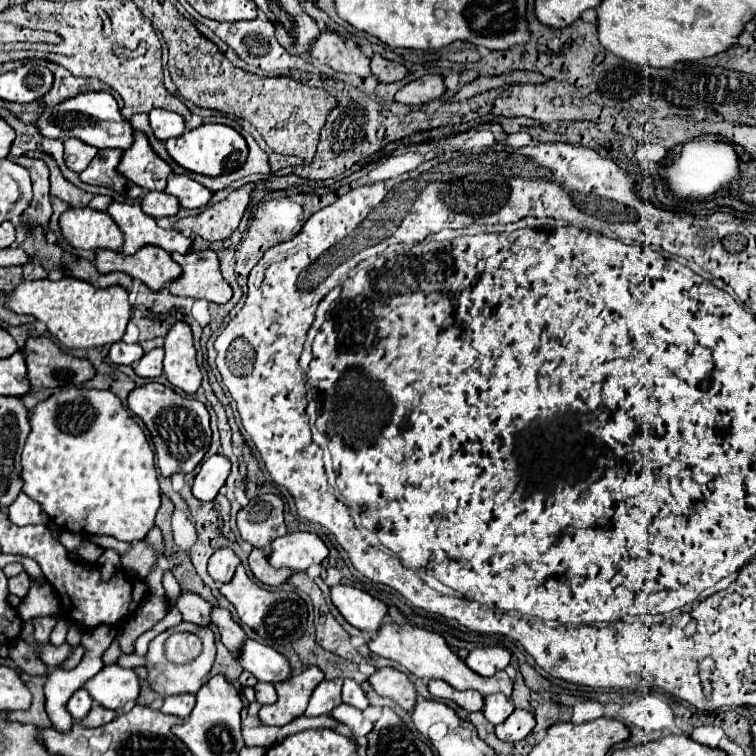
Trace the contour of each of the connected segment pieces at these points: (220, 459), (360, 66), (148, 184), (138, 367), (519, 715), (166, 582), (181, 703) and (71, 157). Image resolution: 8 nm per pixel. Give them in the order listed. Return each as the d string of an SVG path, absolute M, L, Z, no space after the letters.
M215 454L209 460L205 460L193 482L193 496L201 502L213 500L219 488L225 484L229 472L231 472L231 462L225 456Z
M323 32L313 42L311 58L315 58L317 62L333 68L335 72L355 74L359 78L367 78L371 74L369 58L357 46L349 50L345 46L345 40L335 32Z
M141 130L133 134L133 148L127 148L117 164L117 172L123 172L127 180L145 190L163 190L171 168L151 148L149 140Z
M163 348L147 352L137 364L133 364L133 370L141 378L157 378L163 372Z
M515 710L503 724L495 726L495 736L503 742L519 742L529 736L535 726L535 716L529 710Z
M171 570L163 572L163 588L165 588L165 600L167 600L167 612L173 610L177 594L179 594L179 584L175 580L175 576L171 574Z
M179 694L179 696L169 696L165 698L165 704L161 708L163 714L173 714L179 718L187 718L189 712L195 706L195 696L193 694Z
M67 138L63 144L65 144L65 152L63 152L65 164L73 172L83 172L97 154L97 148L89 146L89 144L83 144L77 138Z

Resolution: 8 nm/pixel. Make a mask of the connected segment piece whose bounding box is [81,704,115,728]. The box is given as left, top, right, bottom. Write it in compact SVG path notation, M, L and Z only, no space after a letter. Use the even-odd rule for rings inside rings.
M95 704L95 706L91 708L91 712L81 720L81 724L83 724L85 728L99 728L101 724L105 724L105 722L109 722L109 720L113 720L113 718L115 718L115 712L109 712L109 710L101 708L99 704Z

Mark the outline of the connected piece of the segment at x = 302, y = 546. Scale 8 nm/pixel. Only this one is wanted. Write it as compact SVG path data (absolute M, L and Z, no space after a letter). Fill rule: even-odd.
M293 532L273 540L269 564L273 568L291 568L295 572L303 572L311 564L321 564L327 554L327 546L317 534Z

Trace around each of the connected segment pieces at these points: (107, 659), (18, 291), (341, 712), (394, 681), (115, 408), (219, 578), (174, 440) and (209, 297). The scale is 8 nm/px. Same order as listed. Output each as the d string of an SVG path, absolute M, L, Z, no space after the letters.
M117 638L111 643L111 646L102 656L103 665L110 665L116 663L117 659L121 655L121 650L117 642Z
M63 276L61 280L33 280L21 282L5 300L5 306L15 314L27 314L41 320L47 330L67 348L97 348L115 344L123 338L125 326L131 318L131 304L127 290L121 286L95 288L89 282Z
M339 704L337 708L333 708L331 716L343 724L347 724L351 730L353 730L353 736L359 738L359 736L367 736L373 728L373 722L369 722L361 710L349 706L349 704Z
M381 668L369 678L369 682L379 696L387 696L395 700L407 712L413 710L417 702L417 690L415 690L415 684L407 678L407 674L395 668Z
M63 388L61 392L53 394L49 400L39 402L37 408L33 410L31 416L31 434L27 438L27 444L23 448L23 492L27 496L31 496L45 512L47 516L51 516L51 522L61 528L61 530L69 530L69 532L79 532L79 534L105 534L105 536L113 536L121 542L137 542L143 540L147 536L147 532L153 528L153 520L157 514L157 508L161 504L159 498L159 482L157 482L157 472L155 472L155 456L153 450L147 444L145 432L139 428L139 424L129 416L129 412L123 408L121 400L107 390L85 390L85 388Z
M219 548L211 558L209 558L209 576L215 582L229 582L235 574L235 568L239 566L239 558L231 548Z
M149 382L141 388L135 388L129 394L129 410L137 414L145 422L147 430L151 432L151 440L153 440L155 454L157 454L157 464L165 478L177 472L185 472L185 474L193 472L211 446L209 412L205 404L185 398L181 394L175 394L171 388L163 384Z
M207 250L201 254L171 254L173 260L183 268L183 274L173 280L167 288L173 296L203 298L213 304L225 304L231 300L233 290L219 272L219 260L215 252Z

